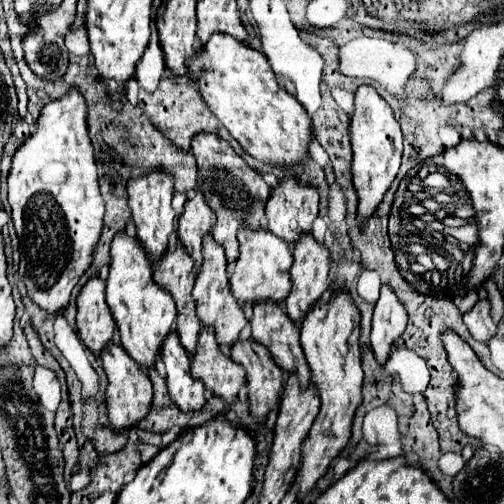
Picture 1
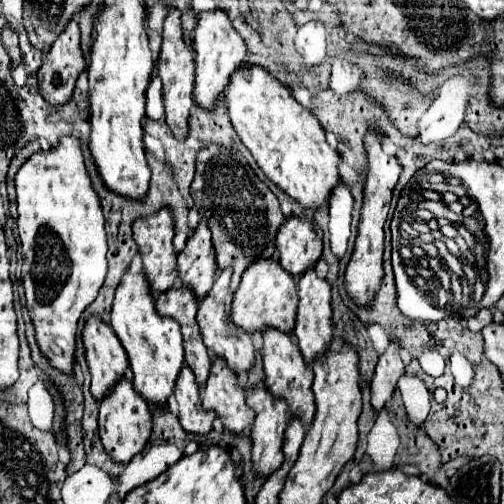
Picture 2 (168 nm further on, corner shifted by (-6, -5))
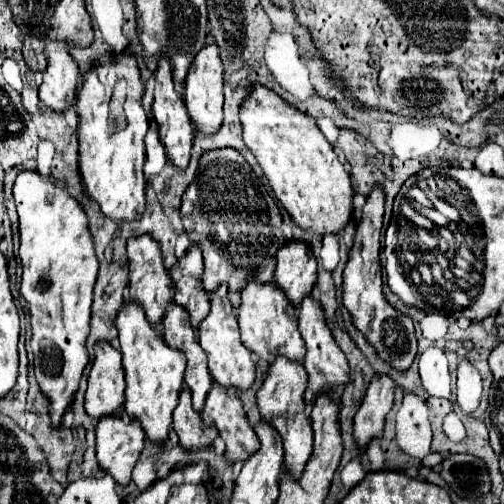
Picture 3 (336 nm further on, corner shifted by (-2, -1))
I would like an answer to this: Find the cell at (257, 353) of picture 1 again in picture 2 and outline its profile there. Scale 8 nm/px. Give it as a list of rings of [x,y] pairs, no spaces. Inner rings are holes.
[[[263,385],[247,391],[247,405],[255,411],[255,425],[253,425],[253,431],[251,431],[253,471],[255,471],[257,477],[267,479],[283,463],[283,451],[281,449],[283,449],[283,441],[285,441],[285,429],[287,429],[287,423],[289,423],[289,409],[287,409],[285,401],[275,399]]]

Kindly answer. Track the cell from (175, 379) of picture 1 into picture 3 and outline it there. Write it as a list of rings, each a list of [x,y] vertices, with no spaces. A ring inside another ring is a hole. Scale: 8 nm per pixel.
[[[183,389],[179,395],[179,403],[173,411],[173,427],[179,435],[179,443],[185,449],[197,449],[197,447],[205,447],[211,445],[217,429],[215,425],[205,425],[201,415],[193,409],[191,405],[191,391]]]

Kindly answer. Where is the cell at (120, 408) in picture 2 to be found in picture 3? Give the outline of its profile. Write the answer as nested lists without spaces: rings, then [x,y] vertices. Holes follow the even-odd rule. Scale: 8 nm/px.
[[[105,415],[97,421],[97,461],[99,467],[111,475],[115,475],[115,481],[121,485],[127,485],[131,481],[131,471],[141,455],[145,431],[141,429],[141,423],[129,415]]]

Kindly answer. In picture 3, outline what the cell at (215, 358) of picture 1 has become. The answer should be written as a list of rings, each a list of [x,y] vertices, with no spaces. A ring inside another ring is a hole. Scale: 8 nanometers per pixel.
[[[219,383],[211,385],[211,391],[201,411],[205,425],[213,423],[227,445],[227,459],[231,463],[245,461],[259,447],[259,437],[251,429],[243,403],[235,387],[223,387]]]

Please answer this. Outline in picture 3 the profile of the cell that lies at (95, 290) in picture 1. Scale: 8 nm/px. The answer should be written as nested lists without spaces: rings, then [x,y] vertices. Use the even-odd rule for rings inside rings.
[[[107,341],[93,345],[93,365],[87,377],[85,411],[93,419],[119,413],[125,401],[125,373],[121,353]]]

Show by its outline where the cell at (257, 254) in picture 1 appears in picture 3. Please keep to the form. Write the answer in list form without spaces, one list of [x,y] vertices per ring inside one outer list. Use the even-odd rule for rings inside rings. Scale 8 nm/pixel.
[[[249,281],[241,291],[241,305],[237,309],[237,319],[243,345],[249,351],[257,353],[267,363],[271,363],[277,355],[285,355],[297,361],[303,359],[303,339],[297,329],[297,311],[279,285]]]

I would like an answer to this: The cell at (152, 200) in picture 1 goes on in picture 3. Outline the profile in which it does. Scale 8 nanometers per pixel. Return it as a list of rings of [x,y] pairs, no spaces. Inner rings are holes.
[[[139,235],[139,237],[127,241],[127,253],[129,253],[129,293],[131,293],[131,301],[137,301],[145,309],[147,319],[153,325],[157,325],[163,317],[163,309],[173,299],[173,279],[165,269],[161,247],[151,235]]]

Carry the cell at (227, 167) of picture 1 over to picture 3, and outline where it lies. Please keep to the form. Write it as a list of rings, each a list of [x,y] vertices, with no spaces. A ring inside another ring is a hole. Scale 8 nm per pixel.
[[[231,147],[211,149],[201,155],[195,179],[183,195],[181,219],[183,219],[183,227],[185,227],[191,243],[199,243],[203,249],[203,259],[205,259],[203,287],[205,287],[205,291],[215,291],[215,287],[219,283],[227,283],[229,299],[231,299],[233,307],[237,307],[239,293],[241,293],[243,285],[247,285],[247,281],[251,281],[251,279],[263,281],[263,283],[273,281],[275,253],[283,245],[283,241],[279,241],[281,211],[279,211],[275,199],[269,195],[265,185],[259,181],[259,177],[253,173],[249,163],[243,159],[243,155],[237,149],[231,149]]]

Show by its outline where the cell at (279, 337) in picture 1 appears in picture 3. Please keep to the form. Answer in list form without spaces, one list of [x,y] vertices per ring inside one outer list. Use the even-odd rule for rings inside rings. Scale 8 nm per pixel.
[[[277,357],[269,365],[263,387],[257,391],[257,405],[259,405],[261,417],[281,433],[283,447],[285,447],[285,465],[293,477],[301,475],[307,459],[313,453],[313,429],[307,415],[307,403],[303,399],[305,385],[307,385],[307,375],[305,375],[303,363],[291,361],[287,357]]]

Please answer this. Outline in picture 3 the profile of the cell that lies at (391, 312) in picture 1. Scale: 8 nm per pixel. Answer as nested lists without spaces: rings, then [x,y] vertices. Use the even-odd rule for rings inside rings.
[[[375,375],[363,403],[355,415],[355,439],[359,447],[367,447],[371,437],[381,437],[385,415],[391,411],[395,381],[389,375]]]

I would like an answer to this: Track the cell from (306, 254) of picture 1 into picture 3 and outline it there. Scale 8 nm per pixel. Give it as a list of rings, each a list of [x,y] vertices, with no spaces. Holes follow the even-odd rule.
[[[307,295],[299,307],[299,331],[301,331],[301,337],[305,341],[305,359],[303,359],[303,365],[305,365],[305,371],[307,371],[307,391],[305,391],[305,401],[313,401],[317,393],[329,389],[333,391],[335,395],[339,395],[339,391],[343,389],[343,385],[347,383],[347,373],[349,373],[349,365],[347,365],[347,359],[343,355],[343,351],[337,347],[333,335],[331,335],[331,329],[327,327],[325,323],[325,313],[323,313],[323,307],[319,301],[315,301],[311,295]]]

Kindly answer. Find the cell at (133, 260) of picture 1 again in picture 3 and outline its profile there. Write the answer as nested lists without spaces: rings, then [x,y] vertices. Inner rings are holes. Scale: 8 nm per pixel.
[[[123,301],[115,327],[119,331],[119,343],[123,353],[123,369],[125,369],[125,413],[139,419],[145,435],[151,441],[165,441],[171,425],[171,413],[177,405],[179,391],[183,387],[183,371],[185,371],[185,355],[167,345],[163,335],[149,323],[145,311],[135,301]]]

